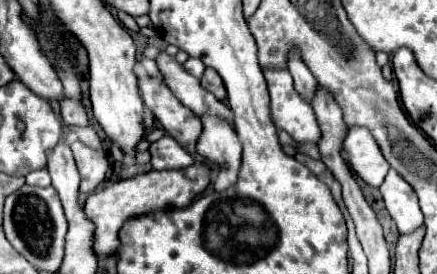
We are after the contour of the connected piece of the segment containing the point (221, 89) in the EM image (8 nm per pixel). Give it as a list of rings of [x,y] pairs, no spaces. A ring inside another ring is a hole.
[[[211,67],[205,69],[205,73],[203,73],[203,77],[201,77],[201,87],[207,89],[207,91],[211,91],[219,101],[225,101],[225,97],[227,97],[223,79],[221,79],[219,73],[217,73],[215,69],[211,69]]]

